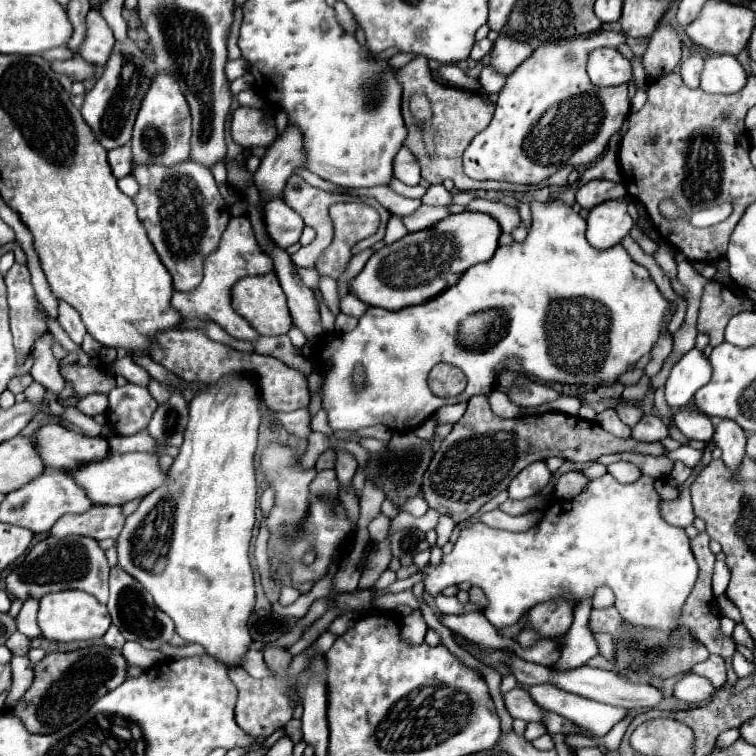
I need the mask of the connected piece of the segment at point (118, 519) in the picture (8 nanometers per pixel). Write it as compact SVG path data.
M95 505L85 513L67 513L63 515L49 535L87 535L97 541L119 537L119 531L125 525L125 515L121 505Z

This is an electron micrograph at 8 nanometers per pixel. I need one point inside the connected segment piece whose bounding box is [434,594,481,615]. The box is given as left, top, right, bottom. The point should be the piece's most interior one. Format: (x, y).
(447, 605)

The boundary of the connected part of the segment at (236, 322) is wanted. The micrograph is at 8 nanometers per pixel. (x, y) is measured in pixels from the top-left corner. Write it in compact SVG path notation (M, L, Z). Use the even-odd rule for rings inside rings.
M231 217L227 229L221 235L221 241L219 241L217 249L205 257L203 281L199 283L199 287L195 291L187 291L187 293L175 291L173 299L171 299L171 305L175 305L175 309L181 311L181 315L185 315L185 319L195 319L197 315L207 315L215 323L219 323L231 337L253 341L259 335L247 325L245 319L241 319L231 309L231 297L229 295L231 295L231 287L235 285L235 281L239 277L263 275L263 273L269 273L269 271L273 271L273 263L265 253L261 253L261 247L255 239L251 221L247 217Z

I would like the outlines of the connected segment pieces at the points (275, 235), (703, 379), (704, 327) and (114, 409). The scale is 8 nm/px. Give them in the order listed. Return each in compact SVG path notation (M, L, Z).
M271 199L265 205L263 213L265 213L267 233L279 247L287 249L289 245L299 241L299 235L301 235L305 223L291 207L287 207L287 203L283 199Z
M691 349L685 353L671 369L671 375L665 383L665 399L669 407L685 407L691 397L711 379L713 367L703 355L701 349Z
M709 281L703 289L697 329L703 333L709 333L711 345L715 347L723 341L723 331L725 331L727 321L741 311L753 311L753 309L755 309L753 301L749 301L749 299L743 301L743 299L735 297L721 283Z
M123 385L115 387L109 393L109 407L107 407L107 423L111 429L125 437L145 431L153 413L157 409L155 399L149 395L147 387L139 385Z

